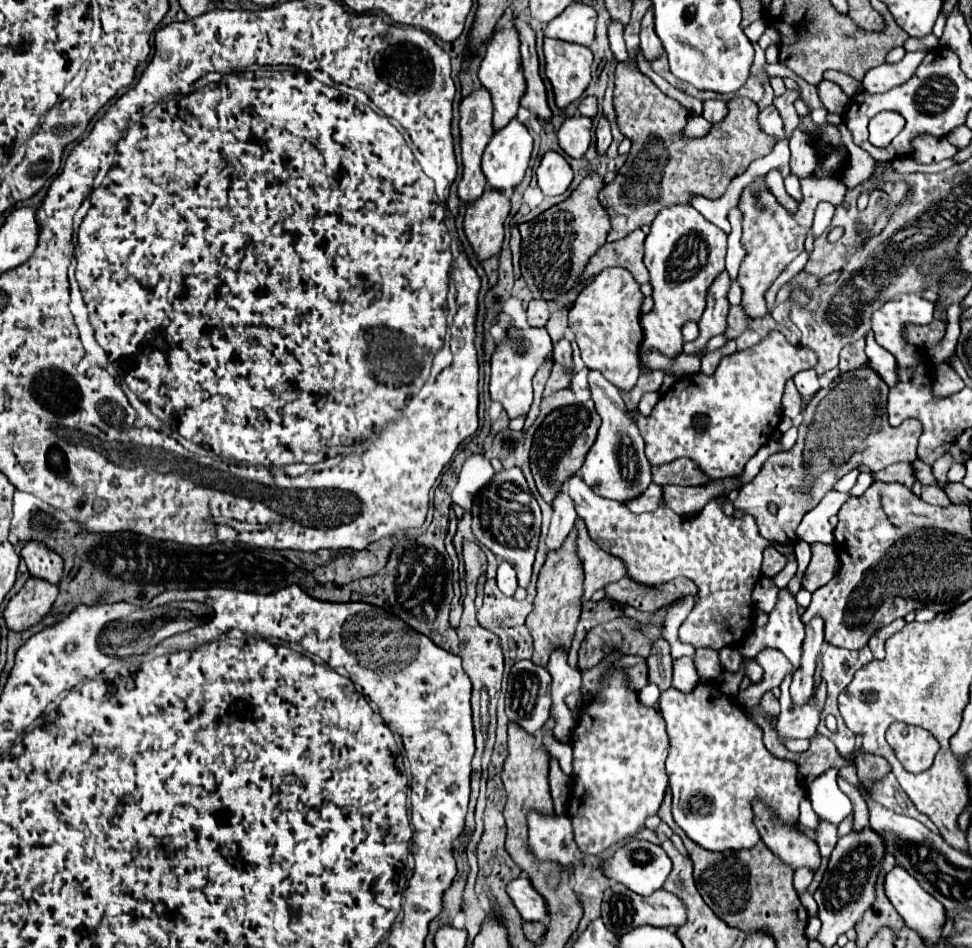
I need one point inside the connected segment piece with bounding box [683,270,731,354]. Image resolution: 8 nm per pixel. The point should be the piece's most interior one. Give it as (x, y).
(712, 322)

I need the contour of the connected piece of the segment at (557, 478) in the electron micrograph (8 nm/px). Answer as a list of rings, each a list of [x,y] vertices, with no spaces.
[[[591,400],[583,404],[571,404],[553,410],[551,414],[545,416],[541,426],[535,430],[533,436],[533,448],[531,448],[531,472],[537,484],[539,494],[547,504],[551,504],[553,494],[561,488],[561,484],[579,472],[585,454],[595,442],[597,430],[601,426],[601,416],[595,410],[595,404]]]

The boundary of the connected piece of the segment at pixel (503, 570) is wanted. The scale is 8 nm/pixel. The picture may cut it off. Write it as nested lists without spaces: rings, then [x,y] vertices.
[[[501,562],[499,564],[499,570],[497,570],[497,586],[499,586],[499,590],[505,596],[509,596],[509,598],[515,596],[515,590],[519,588],[519,584],[517,584],[517,578],[513,574],[513,566],[509,566],[509,562]]]

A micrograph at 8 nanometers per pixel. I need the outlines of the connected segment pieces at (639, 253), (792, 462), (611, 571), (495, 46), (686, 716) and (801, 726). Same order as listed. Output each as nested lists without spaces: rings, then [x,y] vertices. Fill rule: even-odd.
[[[635,230],[629,236],[625,236],[623,240],[617,240],[611,244],[607,242],[605,246],[601,246],[597,250],[597,254],[589,260],[589,264],[581,276],[581,282],[587,276],[595,276],[609,266],[627,268],[629,272],[635,274],[639,284],[649,282],[649,272],[643,264],[643,230]]]
[[[869,362],[857,370],[841,372],[829,388],[821,388],[805,406],[795,446],[787,452],[769,456],[757,478],[739,490],[733,506],[755,516],[759,534],[765,540],[789,546],[799,542],[795,530],[803,516],[833,490],[841,476],[859,466],[869,466],[877,472],[895,462],[917,460],[921,424],[903,422],[901,426],[891,426],[887,420],[887,394],[887,384]],[[807,440],[815,440],[813,452],[807,452]],[[771,502],[777,504],[777,514],[767,510]]]
[[[579,518],[575,522],[579,530],[577,538],[577,554],[581,554],[583,570],[585,570],[585,594],[583,600],[589,600],[591,594],[597,588],[603,588],[611,582],[619,582],[621,578],[627,578],[627,564],[619,558],[613,556],[597,546],[597,542],[589,536],[585,522]]]
[[[509,26],[505,30],[497,30],[491,36],[491,40],[487,44],[485,58],[483,58],[481,68],[479,68],[479,80],[491,92],[493,108],[495,108],[493,128],[499,130],[511,118],[517,116],[519,100],[525,94],[525,76],[523,76],[523,70],[521,70],[521,56],[519,56],[519,32],[517,32],[515,26]]]
[[[697,680],[691,692],[681,692],[675,686],[661,692],[659,710],[667,722],[669,738],[673,742],[667,762],[669,786],[673,792],[673,818],[693,842],[713,852],[753,848],[761,842],[753,812],[753,804],[757,800],[761,800],[783,824],[797,824],[799,804],[807,798],[807,790],[799,782],[799,766],[791,760],[775,758],[765,748],[763,728],[747,716],[745,708],[735,698],[723,694],[713,682]]]
[[[792,673],[788,674],[781,683],[781,714],[777,722],[777,732],[779,738],[811,738],[817,732],[819,724],[819,714],[825,704],[825,692],[827,692],[827,682],[821,680],[811,694],[811,698],[805,704],[793,704],[789,696],[789,687]]]

